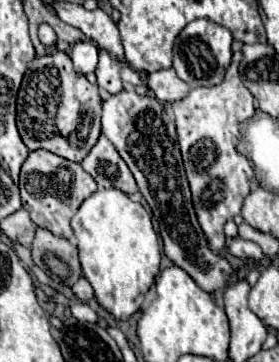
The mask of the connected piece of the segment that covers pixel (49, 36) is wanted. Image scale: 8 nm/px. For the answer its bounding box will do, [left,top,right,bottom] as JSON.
[39,24,57,46]

